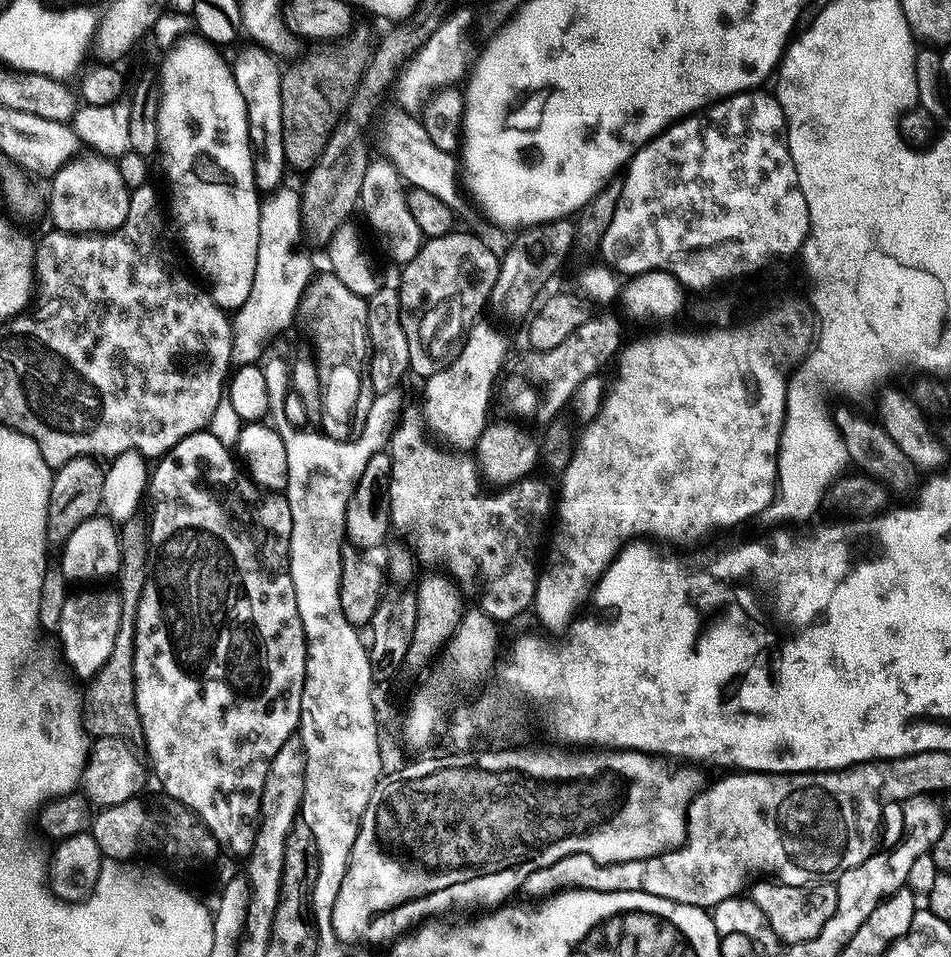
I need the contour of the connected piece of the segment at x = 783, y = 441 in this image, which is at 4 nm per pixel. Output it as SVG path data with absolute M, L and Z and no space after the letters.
M804 384L787 385L784 403L784 425L780 435L780 449L776 455L776 483L778 491L766 509L766 516L776 522L788 518L808 518L815 514L816 507L825 503L828 490L836 477L849 467L848 451L842 442L833 417L824 413L824 408L812 397Z

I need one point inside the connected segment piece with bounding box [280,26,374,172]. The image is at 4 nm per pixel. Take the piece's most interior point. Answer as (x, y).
(314, 90)

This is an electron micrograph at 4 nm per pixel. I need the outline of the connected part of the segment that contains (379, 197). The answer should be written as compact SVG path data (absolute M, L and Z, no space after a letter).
M381 158L373 159L366 170L366 178L362 178L362 194L360 195L359 211L364 211L370 227L376 231L384 252L396 263L396 266L409 264L418 254L420 245L424 243L425 237L418 228L418 222L414 220L414 214L410 210L408 197L409 189L400 172L391 160Z

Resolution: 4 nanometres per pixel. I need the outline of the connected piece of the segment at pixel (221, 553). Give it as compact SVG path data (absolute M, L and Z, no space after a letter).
M208 430L182 438L182 442L175 444L165 456L159 457L155 464L146 491L147 503L152 503L152 517L146 520L150 567L148 581L138 602L134 648L136 709L140 714L142 738L148 742L152 768L168 795L167 799L184 805L200 824L209 829L224 852L233 852L244 858L254 846L257 824L260 823L262 790L272 759L282 749L282 744L296 734L300 727L308 647L294 596L294 582L290 578L290 506L283 495L252 483L242 471L237 457Z

